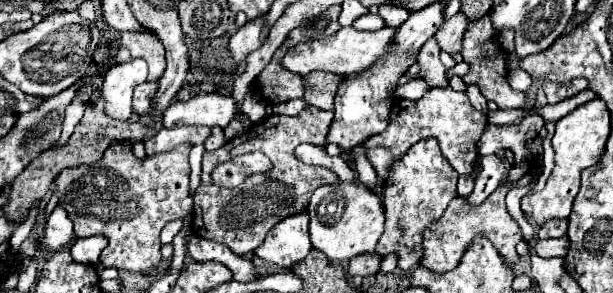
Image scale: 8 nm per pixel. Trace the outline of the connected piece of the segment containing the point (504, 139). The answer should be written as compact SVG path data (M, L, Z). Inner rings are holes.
M532 114L532 116L524 118L520 124L512 124L512 126L490 124L488 130L484 132L484 136L480 138L478 150L480 150L480 154L494 154L494 152L500 152L500 148L512 150L516 156L516 162L508 170L508 180L518 180L528 170L526 160L528 160L530 152L524 146L524 142L528 138L538 136L542 126L544 126L544 120L538 114Z

